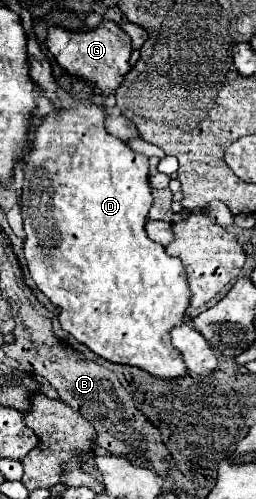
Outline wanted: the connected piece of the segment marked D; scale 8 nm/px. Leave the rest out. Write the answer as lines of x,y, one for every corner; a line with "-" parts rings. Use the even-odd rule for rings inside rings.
69,76
67,90
69,90
67,100
59,102
59,108
53,108
51,114
41,118
39,126
33,130
31,150
29,150
27,160
23,164
23,172
25,172
25,184
23,184
23,192
21,192
21,212
23,212
23,222
25,222
25,246
23,246
23,250
25,250
25,258
27,258
31,278
35,280
39,290
53,304
57,304
61,308
59,322
61,322
63,330
73,334
81,344
85,344
97,356
101,356
109,362
139,366
157,378
183,376
183,374
187,374
187,366
185,366
181,354
169,342
169,328
177,326
177,322
181,322
181,318
185,316
185,310
189,306
189,288
187,288
187,278
185,278
185,270
181,266
181,260
169,256
159,242
153,242
147,236
147,230
145,230
147,214
149,214
149,208
153,206
153,196
151,196
151,186
149,186
149,160
141,154
135,154
125,142
121,142
119,138
113,138
105,130
105,118
107,118
105,106
101,102
99,92
91,84
87,84
85,80
81,80
77,76

